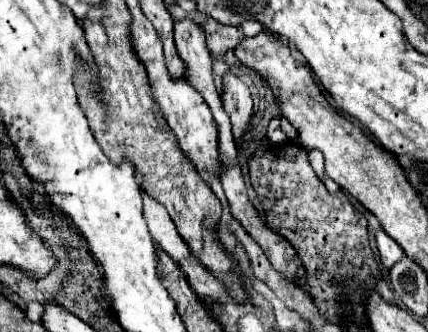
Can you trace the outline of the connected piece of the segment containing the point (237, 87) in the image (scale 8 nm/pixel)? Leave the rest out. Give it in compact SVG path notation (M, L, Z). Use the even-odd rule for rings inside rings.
M231 72L223 78L223 92L221 92L223 110L231 118L233 126L233 138L237 144L241 144L243 134L251 128L251 116L253 116L253 100L249 88Z

